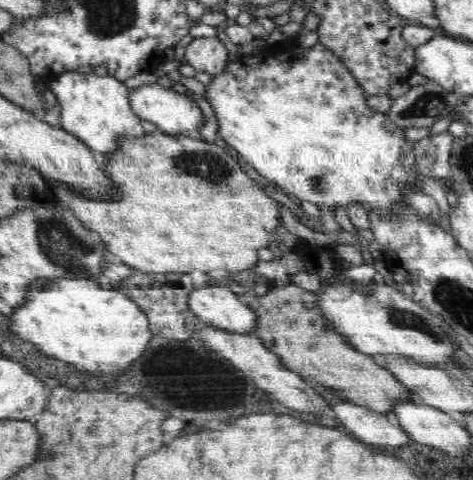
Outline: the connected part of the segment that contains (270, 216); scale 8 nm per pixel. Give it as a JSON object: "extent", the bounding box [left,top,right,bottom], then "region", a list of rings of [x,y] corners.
{"extent":[56,131,282,274],"region":[[[157,131],[152,134],[145,134],[141,137],[122,138],[118,142],[118,150],[114,150],[112,154],[106,154],[106,164],[102,164],[102,169],[106,171],[108,177],[112,179],[112,183],[116,185],[118,193],[121,195],[120,199],[90,199],[84,195],[80,195],[70,185],[58,182],[56,184],[56,193],[60,206],[70,210],[78,217],[80,224],[85,229],[98,233],[100,239],[104,241],[106,250],[110,251],[116,256],[120,256],[124,260],[126,267],[132,267],[144,273],[190,273],[192,271],[200,270],[206,274],[220,273],[220,270],[226,272],[240,272],[248,270],[252,266],[256,266],[258,262],[258,248],[268,248],[269,246],[278,246],[278,233],[276,228],[282,224],[282,217],[280,217],[279,202],[272,199],[264,191],[264,188],[250,178],[248,174],[236,163],[236,160],[230,155],[227,149],[216,145],[215,143],[208,143],[206,141],[194,140],[190,137],[182,135],[168,135],[162,131]]]}

